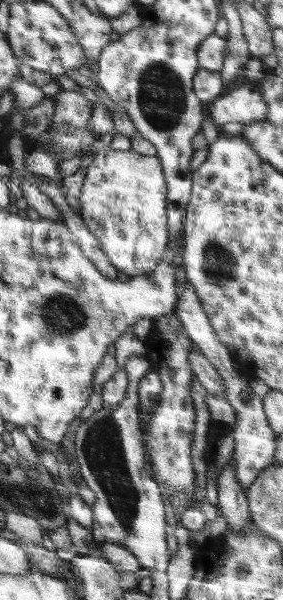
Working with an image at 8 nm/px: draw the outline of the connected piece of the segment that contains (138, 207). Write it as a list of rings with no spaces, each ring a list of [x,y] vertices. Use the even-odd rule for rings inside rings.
[[[101,145],[96,150],[95,160],[86,170],[78,197],[80,209],[77,214],[81,216],[85,228],[97,237],[101,243],[101,250],[104,250],[109,262],[129,277],[149,274],[162,261],[162,254],[169,238],[167,191],[167,183],[158,156],[143,156],[132,149],[122,152]]]

